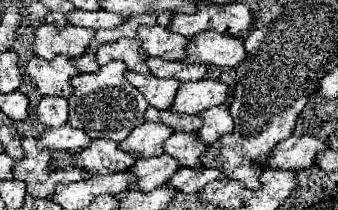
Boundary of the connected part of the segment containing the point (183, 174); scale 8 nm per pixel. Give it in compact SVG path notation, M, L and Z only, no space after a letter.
M181 167L175 175L171 175L171 179L167 179L167 187L175 187L175 191L181 193L199 193L207 183L215 179L223 179L223 173L205 167L199 169Z

